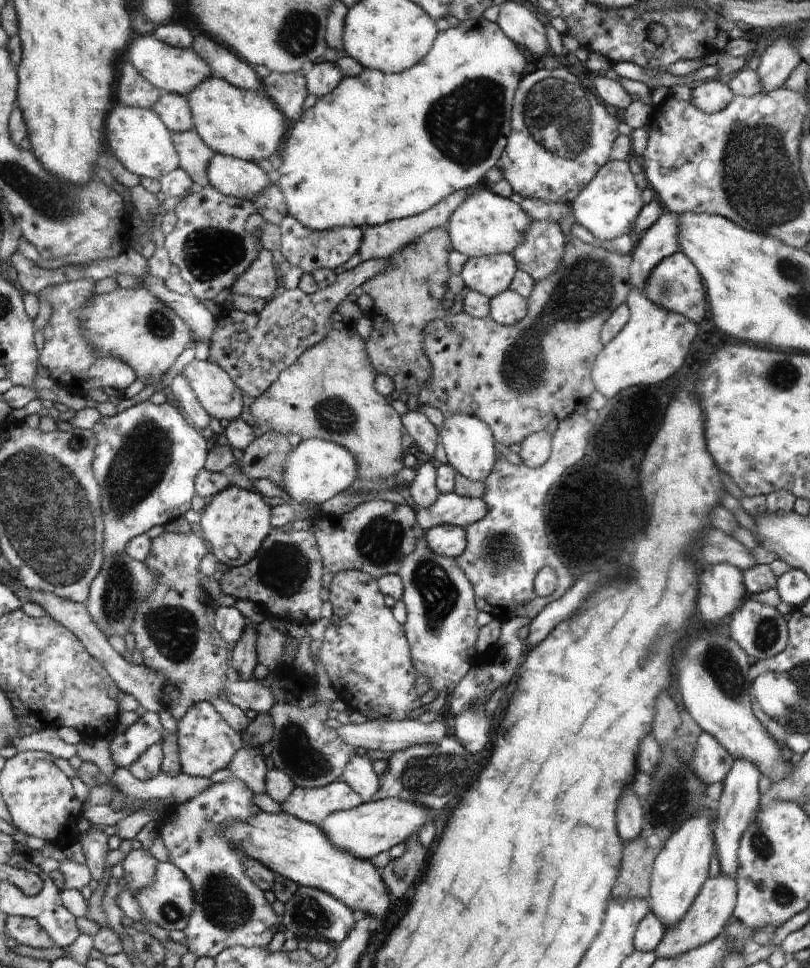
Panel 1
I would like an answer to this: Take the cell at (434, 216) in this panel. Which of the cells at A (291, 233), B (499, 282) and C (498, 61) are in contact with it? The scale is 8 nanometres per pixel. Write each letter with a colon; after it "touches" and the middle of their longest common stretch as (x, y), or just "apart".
A: touches (361, 241)
B: apart
C: touches (416, 214)

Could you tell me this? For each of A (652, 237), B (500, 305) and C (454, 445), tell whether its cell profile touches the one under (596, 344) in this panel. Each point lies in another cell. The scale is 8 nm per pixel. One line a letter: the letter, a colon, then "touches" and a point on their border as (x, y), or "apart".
A: touches (628, 269)
B: touches (513, 323)
C: touches (471, 415)

